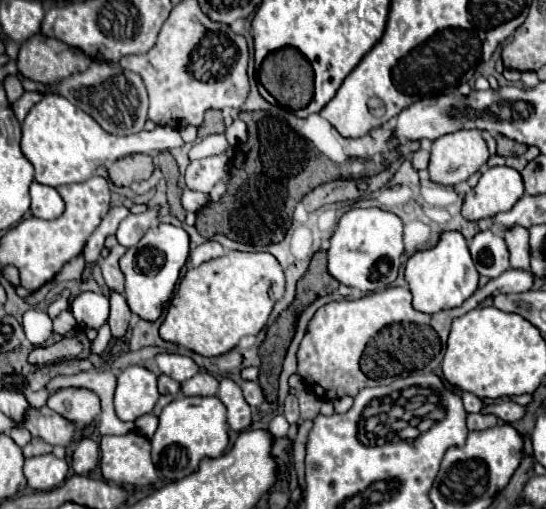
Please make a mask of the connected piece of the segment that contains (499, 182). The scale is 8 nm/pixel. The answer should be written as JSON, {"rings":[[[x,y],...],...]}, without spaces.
{"rings":[[[511,167],[487,169],[477,187],[465,195],[463,215],[469,221],[493,217],[503,211],[511,211],[513,205],[525,195],[521,173]]]}

